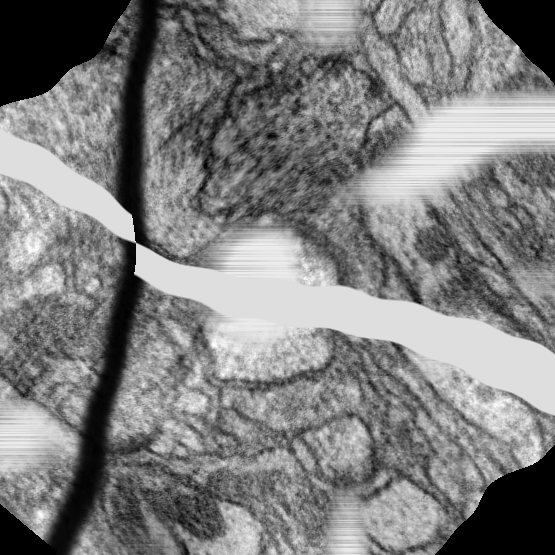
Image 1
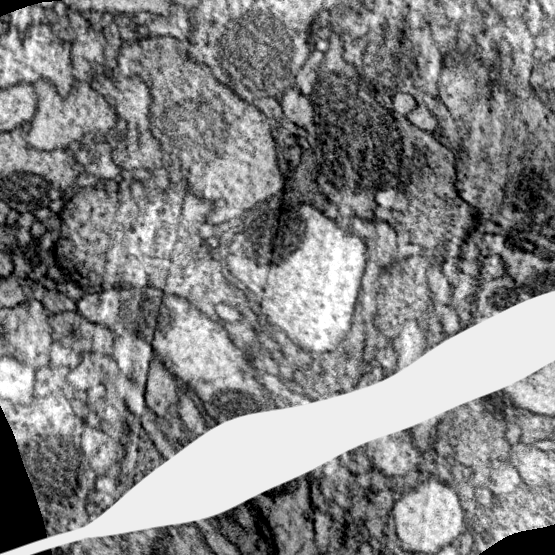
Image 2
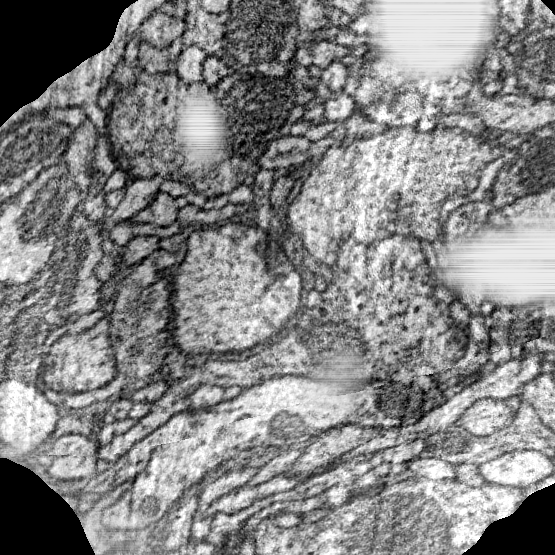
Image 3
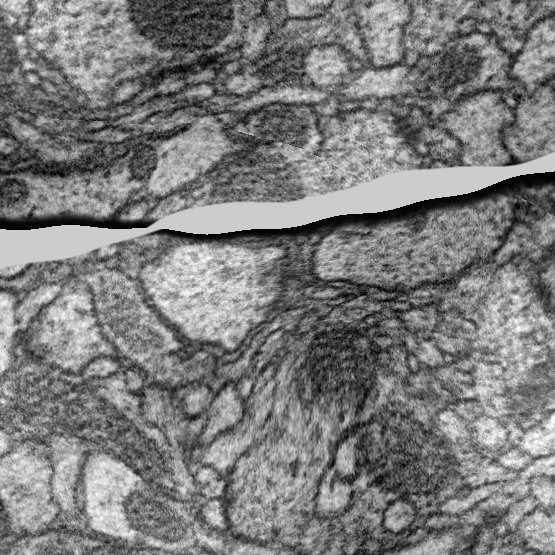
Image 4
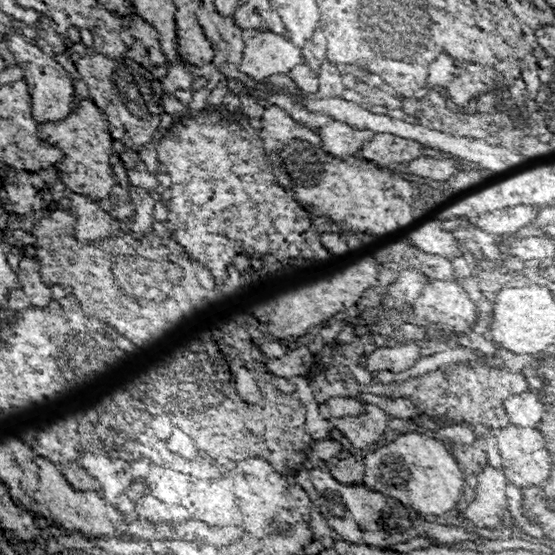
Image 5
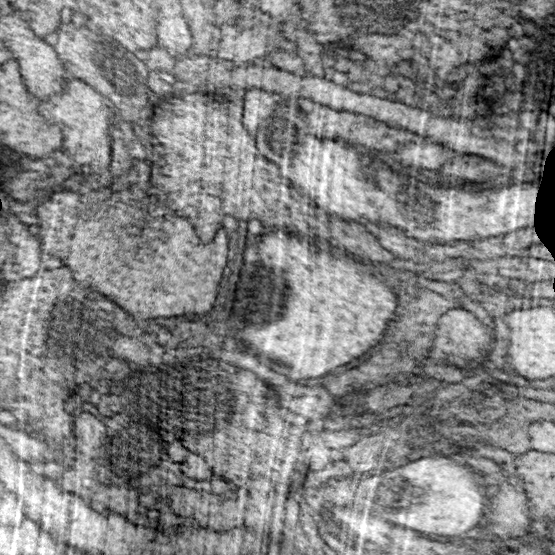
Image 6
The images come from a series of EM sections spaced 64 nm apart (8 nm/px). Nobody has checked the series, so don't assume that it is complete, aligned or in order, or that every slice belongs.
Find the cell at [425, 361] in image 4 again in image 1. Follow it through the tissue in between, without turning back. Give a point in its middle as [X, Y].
[114, 256]

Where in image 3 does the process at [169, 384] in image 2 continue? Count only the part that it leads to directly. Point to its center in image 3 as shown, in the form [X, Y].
[278, 464]

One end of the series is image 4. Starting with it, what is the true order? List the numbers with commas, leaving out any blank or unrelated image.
4, 3, 1, 6, 5, 2

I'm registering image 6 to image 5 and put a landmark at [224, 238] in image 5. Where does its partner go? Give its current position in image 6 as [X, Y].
[215, 198]

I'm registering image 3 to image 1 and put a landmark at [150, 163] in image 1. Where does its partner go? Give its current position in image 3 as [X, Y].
[369, 182]

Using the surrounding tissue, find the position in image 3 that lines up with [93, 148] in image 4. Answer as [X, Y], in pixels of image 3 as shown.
[244, 475]

